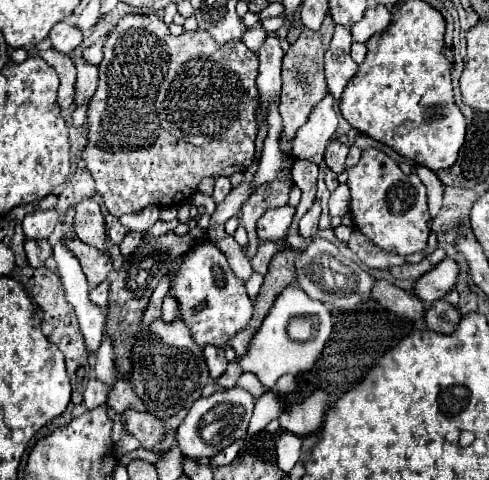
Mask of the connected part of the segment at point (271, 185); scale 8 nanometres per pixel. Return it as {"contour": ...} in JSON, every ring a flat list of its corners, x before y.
{"contour":[[284,178,284,180,274,180,268,182,264,186,260,186,244,204,242,208,242,216,240,222,244,224,246,232,248,232,248,246,242,248,242,254,252,262,252,258,258,252,258,244,260,238,256,234,256,222,260,220,260,216,268,210,268,208,280,208,286,206,288,202,288,190,292,186,292,178]]}

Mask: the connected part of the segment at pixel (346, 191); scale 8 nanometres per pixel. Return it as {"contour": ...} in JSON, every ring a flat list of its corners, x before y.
{"contour":[[340,184,330,196,330,204,328,204,330,216,346,216,348,206,350,206,350,188,348,184]]}

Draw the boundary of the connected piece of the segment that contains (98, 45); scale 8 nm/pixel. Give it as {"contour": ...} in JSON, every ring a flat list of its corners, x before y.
{"contour":[[104,38,96,40,96,42,94,42,90,48,86,48,86,50,84,50,84,54,82,54,84,62,98,66,98,62,102,60,102,44,104,44]]}

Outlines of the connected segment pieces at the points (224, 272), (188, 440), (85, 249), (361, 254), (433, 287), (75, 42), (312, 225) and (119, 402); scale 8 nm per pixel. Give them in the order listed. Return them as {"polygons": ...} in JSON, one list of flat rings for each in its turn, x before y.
{"polygons":[[[210,240,196,244,184,258,178,274,170,276,172,286,170,294,178,300,186,324,192,330,192,336,198,346,214,344,226,346,236,332,244,330,252,316,252,300,246,294,246,288,232,274,226,254,218,250]],[[242,388,214,392,208,398,196,400,192,404,188,416,176,430,176,442,182,450,182,454,192,460,210,458,210,456,218,454,220,450,224,450,226,446,230,446,232,442,236,442,238,438,242,438,246,434,248,422,252,418,252,410,254,410,254,398]],[[80,238,64,240,64,244,80,260,80,266,84,268,84,274,86,274,90,286,98,286,100,282,106,280,108,272,112,270,112,262,110,262,108,254,104,254,104,252,100,252,96,248,90,248]],[[358,230,352,232,348,248,368,266,368,268,378,268,378,270,388,270,394,266,402,266,406,264,406,258,398,256,398,254,386,254,382,250,378,250,366,236,362,236]],[[444,258,436,268,426,272,426,276,422,276,414,284,414,292,418,294,420,300,424,300,428,304,432,304,436,300,444,300,446,294,456,288,458,274,460,274,458,262]],[[58,22,50,32,50,40,52,40,54,50,58,50,62,54,70,54,74,48,78,48,82,44,84,36,76,26,68,26,66,22]],[[314,202,312,208,300,218,298,228,300,228,300,236,302,236,302,238,306,238,306,240,316,238,316,234,318,234,318,218,320,218,320,212,322,212,320,204]],[[120,378,114,384,114,390,108,396,108,406,114,408,116,414,124,414,128,408,134,408,134,410,144,412,144,404,136,398,136,394,134,394,128,378]]]}

